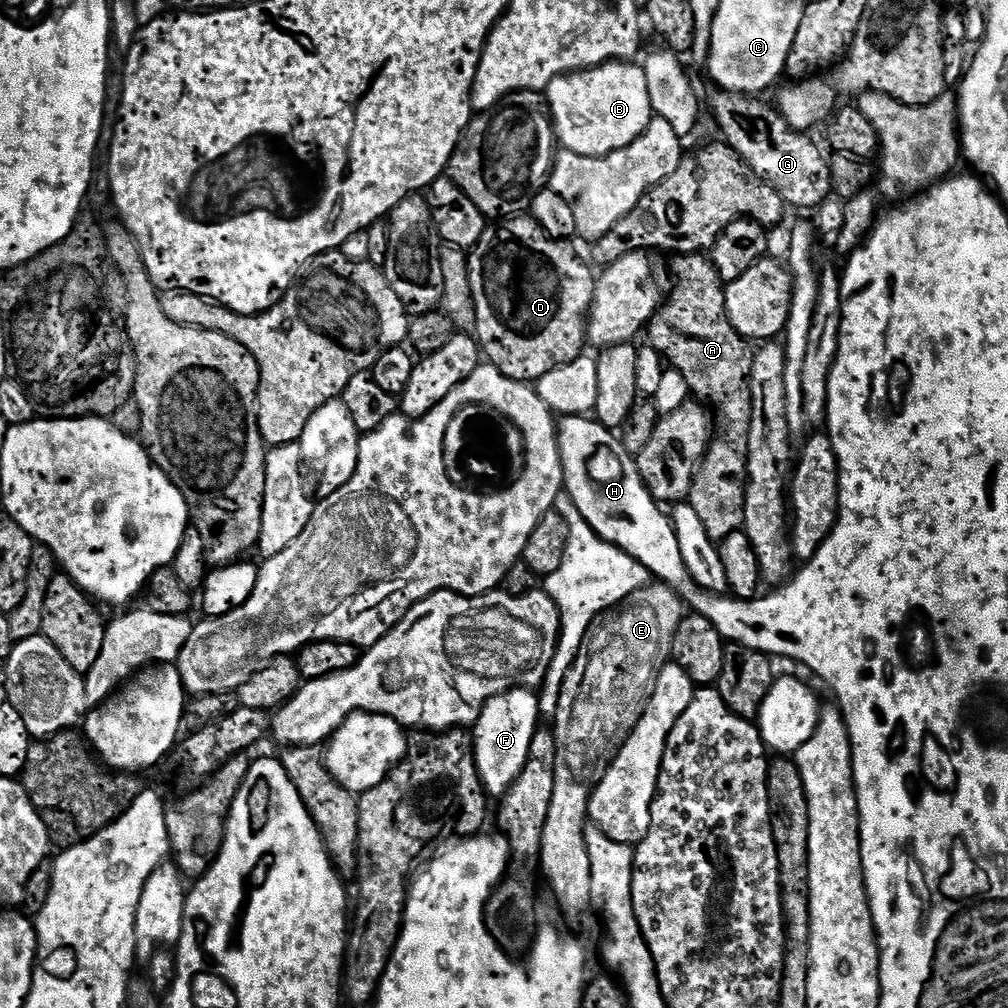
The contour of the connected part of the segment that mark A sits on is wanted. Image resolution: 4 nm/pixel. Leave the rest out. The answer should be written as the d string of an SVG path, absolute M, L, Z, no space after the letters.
M680 254L673 260L676 260L672 264L676 285L652 316L646 337L647 343L656 348L671 367L672 364L676 367L677 374L696 395L693 397L697 401L716 404L718 434L713 435L708 451L696 470L687 503L694 506L709 538L719 542L744 527L744 491L748 485L748 443L752 417L750 370L754 348L738 334L738 330L734 330L726 314L726 285L711 259L704 254Z

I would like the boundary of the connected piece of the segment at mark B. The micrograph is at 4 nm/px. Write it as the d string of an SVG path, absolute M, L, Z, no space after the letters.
M613 60L596 68L586 68L554 78L548 83L546 99L559 143L569 152L587 156L605 156L614 150L630 146L630 142L634 142L634 138L638 138L642 130L646 130L654 115L650 106L650 86L646 82L646 74L636 62Z

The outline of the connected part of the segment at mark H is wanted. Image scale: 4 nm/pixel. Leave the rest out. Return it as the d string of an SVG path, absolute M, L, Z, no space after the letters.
M588 416L563 417L558 431L564 492L593 530L612 544L612 516L632 516L632 508L653 508L658 502L646 490L634 457L625 450L615 431Z

